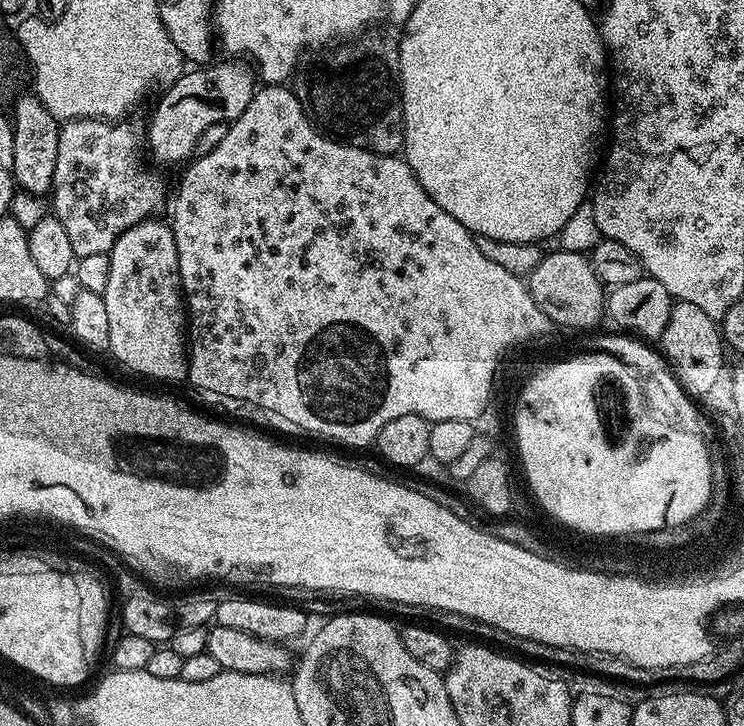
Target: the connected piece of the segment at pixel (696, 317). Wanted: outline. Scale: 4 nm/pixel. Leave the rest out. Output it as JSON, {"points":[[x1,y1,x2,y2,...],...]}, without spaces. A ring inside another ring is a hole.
{"points":[[677,300,673,303,670,320,666,322,666,330,661,334,658,344,667,367,692,398,703,398,718,378,725,375,726,345,724,337,720,334,720,325,690,302]]}

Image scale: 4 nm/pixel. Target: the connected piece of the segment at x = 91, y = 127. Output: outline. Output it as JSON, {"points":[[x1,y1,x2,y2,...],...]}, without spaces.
{"points":[[70,120,60,124,58,138,58,158,54,167,52,188,50,191,51,211,62,222,66,234,70,238,70,246,74,246,77,258,86,254,111,253,114,242,126,230,143,220,155,217,156,212,165,204,170,196,170,188,155,172,155,167,147,168,140,157,142,152,142,132,132,122,113,122,110,120]]}

